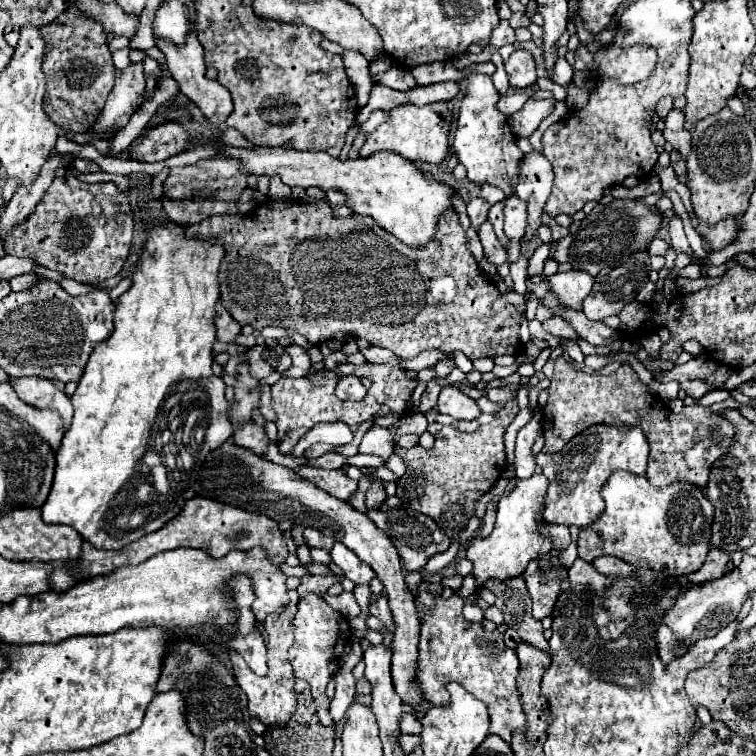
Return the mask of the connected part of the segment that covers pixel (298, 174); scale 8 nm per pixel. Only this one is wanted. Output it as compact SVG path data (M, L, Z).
M227 147L221 151L221 155L237 157L243 163L243 169L247 173L255 175L279 175L281 181L289 187L319 187L323 191L335 187L343 191L349 201L347 205L359 213L369 215L377 221L379 227L393 233L399 241L421 247L425 245L435 231L435 221L439 215L451 207L449 197L453 195L453 189L439 181L427 181L417 171L417 167L409 161L399 157L397 153L375 153L365 159L347 159L341 161L337 157L331 157L323 151L297 151L297 149L283 149L283 147L255 147L255 149L235 149Z

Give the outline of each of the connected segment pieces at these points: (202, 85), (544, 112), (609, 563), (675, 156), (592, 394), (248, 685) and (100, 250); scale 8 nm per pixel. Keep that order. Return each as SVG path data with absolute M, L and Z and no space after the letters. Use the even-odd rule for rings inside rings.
M195 31L187 35L187 41L183 45L175 45L169 41L157 41L157 47L165 53L167 57L167 65L169 65L169 73L175 77L175 81L179 83L179 91L189 97L193 103L199 105L199 109L203 111L205 117L209 117L213 123L221 123L231 115L233 103L231 103L231 93L219 83L219 81L211 81L207 79L205 71L207 65L203 61L203 47L197 41Z
M529 97L529 101L523 105L523 109L519 109L517 113L513 113L509 117L511 133L515 137L529 137L539 127L539 123L553 111L553 103L555 103L555 99L537 101L537 99Z
M597 557L595 567L603 575L617 575L617 577L631 577L635 571L633 565L627 565L615 557Z
M677 149L671 151L671 167L675 169L677 179L679 179L681 183L685 183L685 179L687 179L687 175L685 175L685 159L679 155Z
M557 357L555 361L555 373L549 385L549 401L543 407L543 437L545 437L545 445L543 445L543 453L555 453L559 449L563 449L563 445L577 435L579 431L583 431L587 425L593 423L615 423L615 425L635 425L641 427L651 453L649 453L649 469L647 469L647 477L651 479L651 483L655 487L663 487L669 485L671 481L691 481L695 485L699 485L701 489L707 487L707 477L709 477L709 467L713 465L715 459L719 459L719 455L727 453L727 445L731 445L731 437L733 437L733 425L729 421L723 421L721 417L717 417L717 413L711 413L707 407L685 407L681 415L673 415L671 409L667 409L665 405L659 405L659 401L647 391L647 387L639 381L637 373L631 369L631 365L621 365L613 375L603 377L603 375L589 375L583 371L575 371L569 367L569 363L563 357Z
M295 589L289 591L289 601L286 605L285 611L277 617L267 617L265 619L265 631L267 631L267 675L255 675L247 663L243 661L243 657L229 649L229 661L233 665L233 673L235 673L235 679L239 683L239 687L245 691L247 699L249 699L249 713L257 719L261 719L265 725L285 725L291 717L291 713L295 711L295 677L293 677L293 669L291 669L291 663L289 663L289 657L287 657L287 651L289 647L293 645L293 617L295 617L295 611L297 611L297 605L299 602L299 595Z
M65 173L63 177L53 179L51 187L45 191L27 221L11 229L3 247L9 255L31 255L39 261L39 265L55 269L69 279L101 283L123 269L131 237L133 213L127 193L123 193L115 183L85 183L75 175ZM31 221L51 225L29 225Z

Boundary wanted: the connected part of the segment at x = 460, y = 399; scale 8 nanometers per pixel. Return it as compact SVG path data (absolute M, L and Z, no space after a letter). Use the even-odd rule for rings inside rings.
M447 385L441 389L439 401L437 401L437 411L451 415L455 419L475 419L481 411L475 405L473 399L463 395L455 385Z

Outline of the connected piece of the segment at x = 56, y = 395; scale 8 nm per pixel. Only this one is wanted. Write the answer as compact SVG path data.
M21 377L21 379L11 379L11 385L21 401L27 405L33 405L35 409L51 409L57 411L63 419L65 431L71 425L73 419L73 405L71 399L57 389L49 379L39 379L39 377Z

